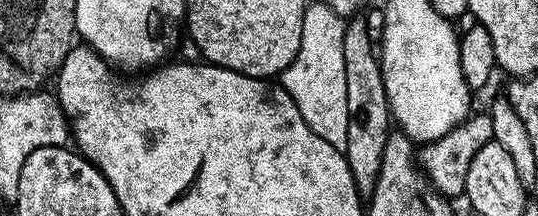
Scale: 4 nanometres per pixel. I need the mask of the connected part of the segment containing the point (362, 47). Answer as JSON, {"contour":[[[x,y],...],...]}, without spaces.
{"contour":[[[354,16],[346,21],[343,36],[343,73],[347,80],[347,144],[343,153],[351,168],[351,176],[355,180],[357,193],[362,199],[368,200],[372,198],[375,184],[379,180],[379,168],[383,164],[383,148],[387,148],[387,140],[391,133],[391,115],[387,92],[383,88],[379,50],[368,36],[364,17]]]}

